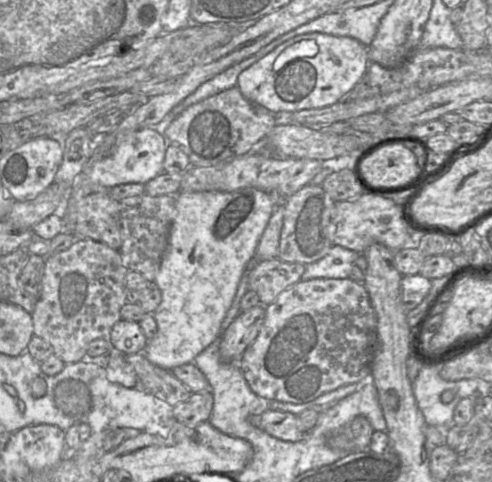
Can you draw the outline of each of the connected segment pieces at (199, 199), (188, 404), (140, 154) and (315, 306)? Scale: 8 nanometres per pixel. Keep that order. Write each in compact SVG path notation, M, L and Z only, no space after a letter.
M243 188L232 192L179 191L176 194L175 217L168 247L154 279L161 291L161 302L153 313L157 333L143 351L151 363L166 370L192 363L220 335L222 321L231 307L246 265L255 255L269 219L282 200L276 194L256 188Z
M209 389L192 393L184 402L173 407L173 415L177 422L195 427L196 425L209 421L213 408L213 395Z
M153 128L129 132L119 141L112 154L91 166L90 179L97 189L102 190L128 183L146 184L163 172L165 152L169 144L164 134Z
M314 278L298 281L265 307L265 319L254 342L239 359L239 367L251 390L269 400L302 404L371 374L376 346L376 313L364 283L350 278Z

